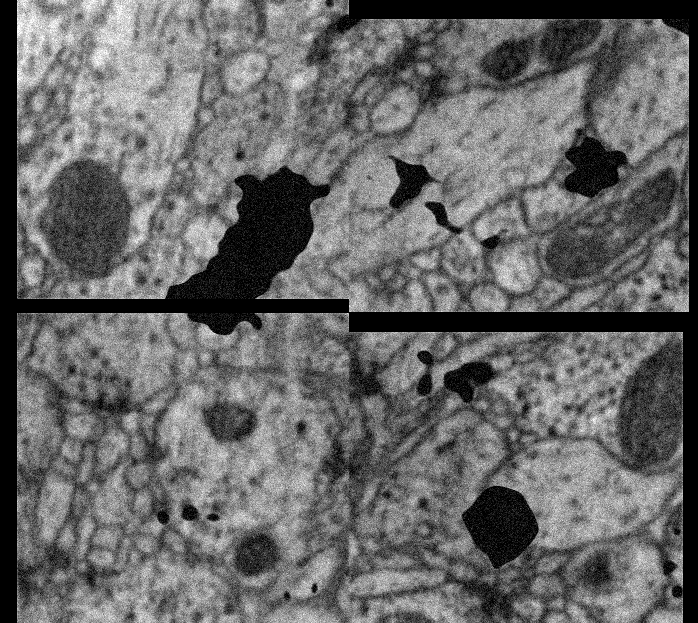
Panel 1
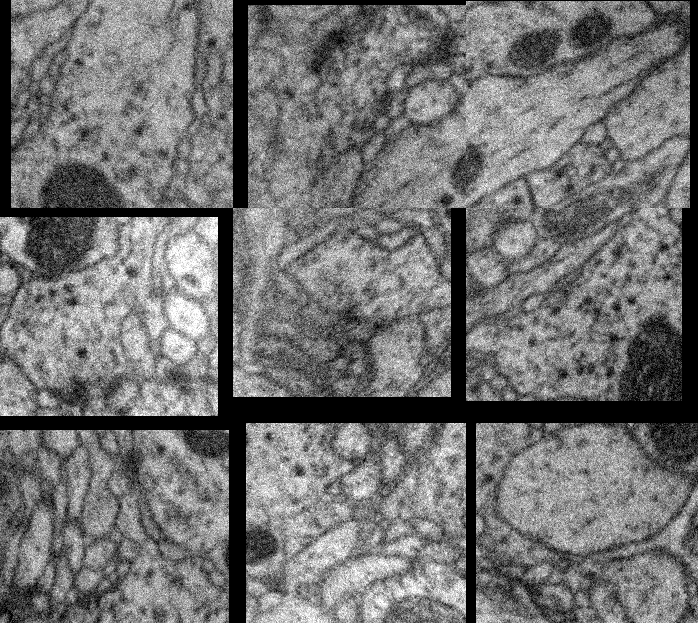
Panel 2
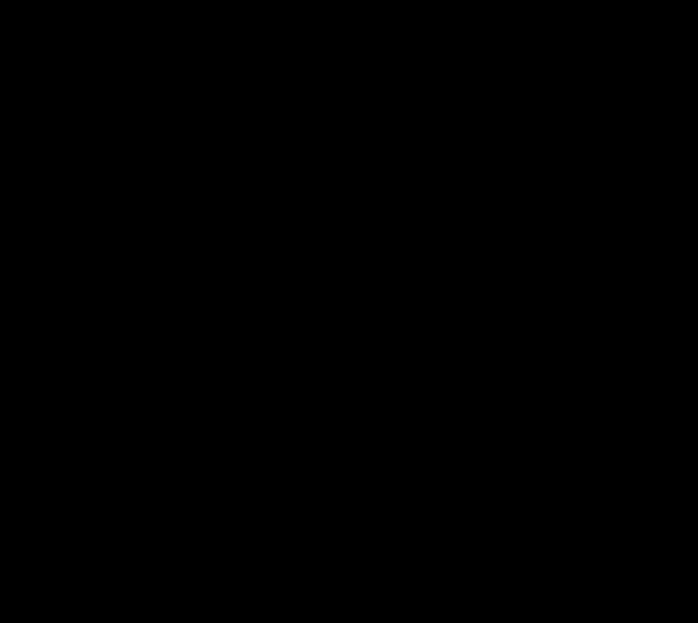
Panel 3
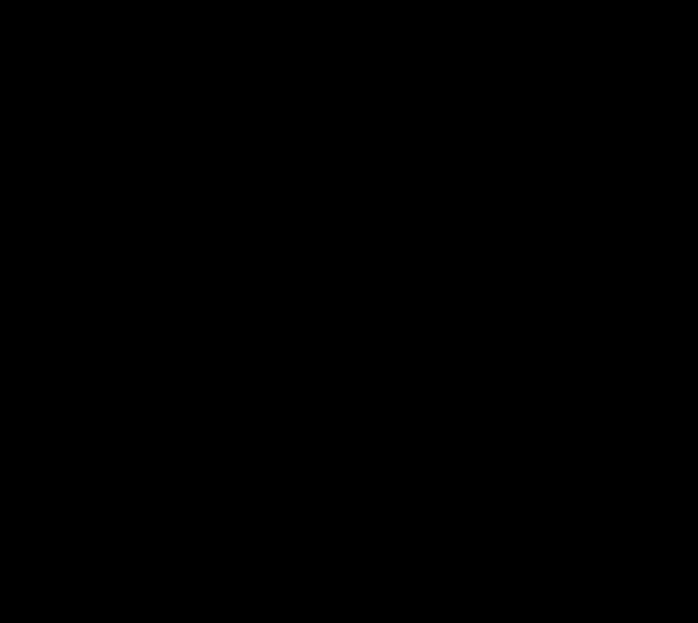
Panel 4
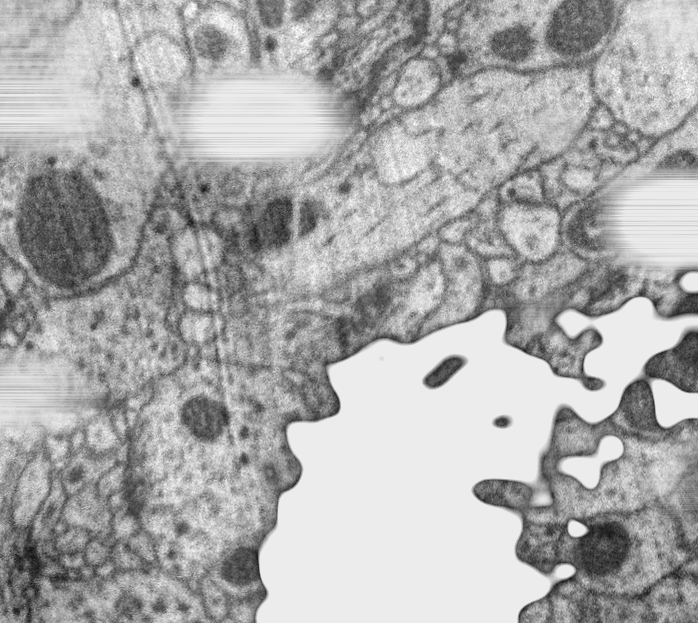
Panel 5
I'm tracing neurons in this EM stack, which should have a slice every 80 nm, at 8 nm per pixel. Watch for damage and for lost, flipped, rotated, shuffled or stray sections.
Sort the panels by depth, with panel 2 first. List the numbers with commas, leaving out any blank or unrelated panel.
2, 1, 5

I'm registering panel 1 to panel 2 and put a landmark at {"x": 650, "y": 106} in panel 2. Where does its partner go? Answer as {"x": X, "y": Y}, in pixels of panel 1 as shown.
{"x": 639, "y": 112}

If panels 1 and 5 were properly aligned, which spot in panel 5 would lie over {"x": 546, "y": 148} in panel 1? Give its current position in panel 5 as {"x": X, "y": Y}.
{"x": 565, "y": 127}

